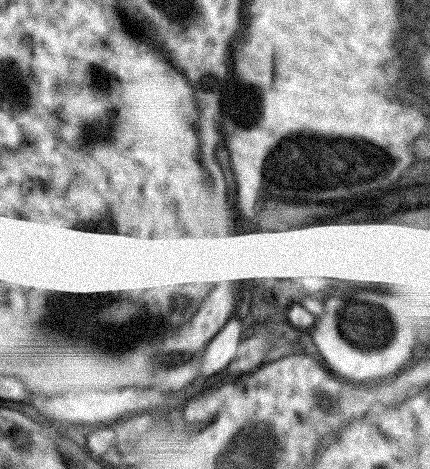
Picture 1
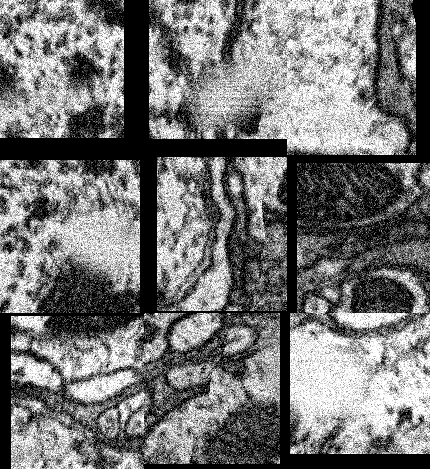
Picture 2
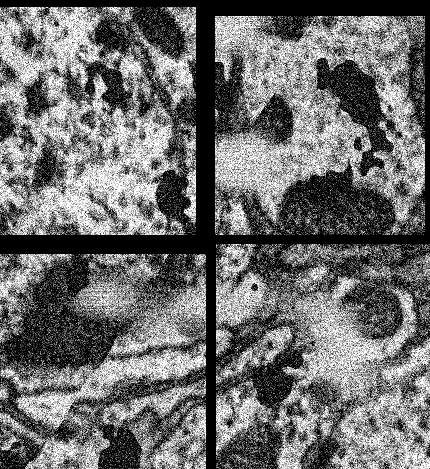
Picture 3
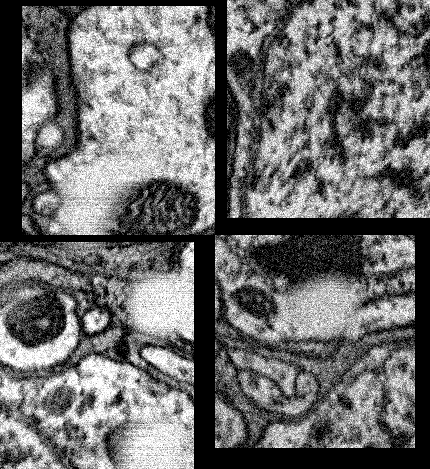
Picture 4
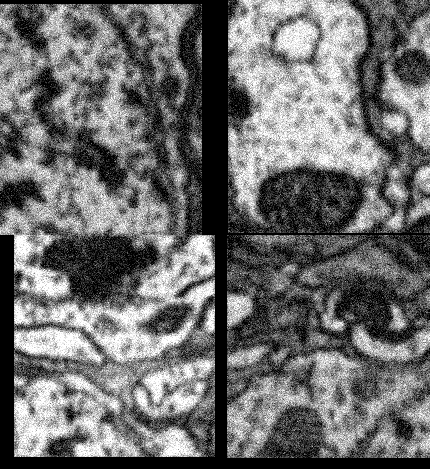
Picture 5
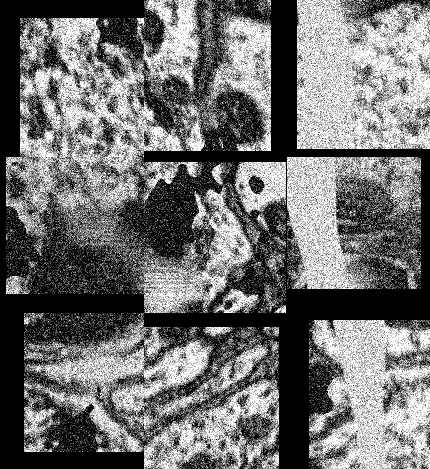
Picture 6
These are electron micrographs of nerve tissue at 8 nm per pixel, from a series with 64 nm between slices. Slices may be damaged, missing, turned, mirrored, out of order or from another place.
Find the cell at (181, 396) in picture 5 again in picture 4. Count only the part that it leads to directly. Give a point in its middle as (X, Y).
(307, 391)

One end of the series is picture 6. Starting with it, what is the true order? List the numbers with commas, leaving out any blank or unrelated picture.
6, 3, 1, 2, 4, 5

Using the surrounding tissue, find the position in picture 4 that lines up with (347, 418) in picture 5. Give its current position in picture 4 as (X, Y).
(72, 430)

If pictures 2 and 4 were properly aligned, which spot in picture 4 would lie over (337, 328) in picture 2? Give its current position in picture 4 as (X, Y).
(70, 364)

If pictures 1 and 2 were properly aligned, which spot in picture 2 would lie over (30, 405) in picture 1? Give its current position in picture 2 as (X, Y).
(48, 392)

